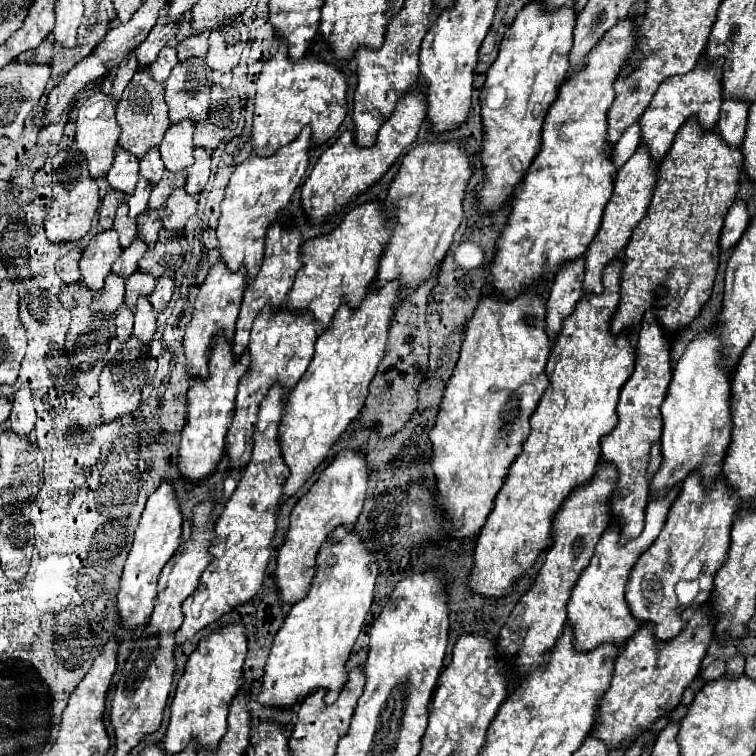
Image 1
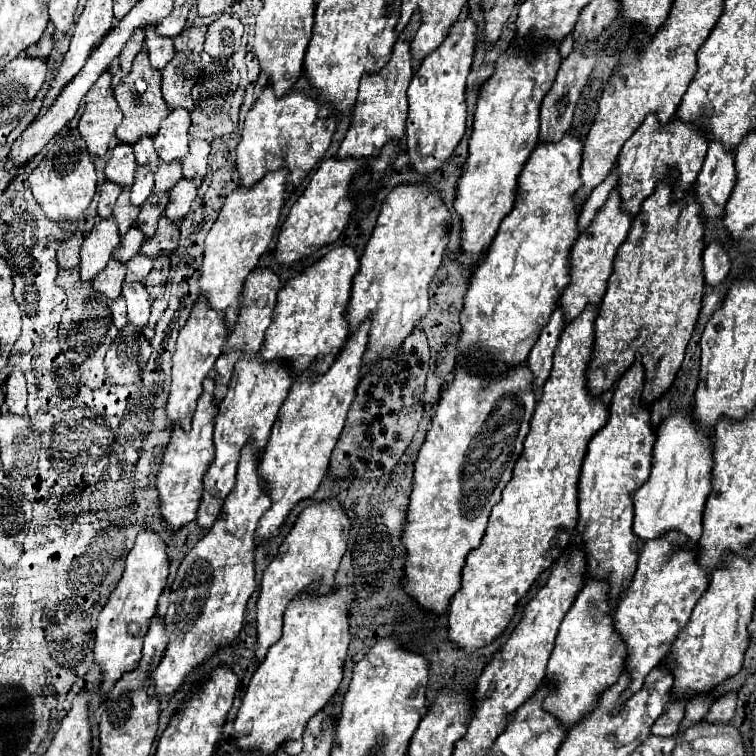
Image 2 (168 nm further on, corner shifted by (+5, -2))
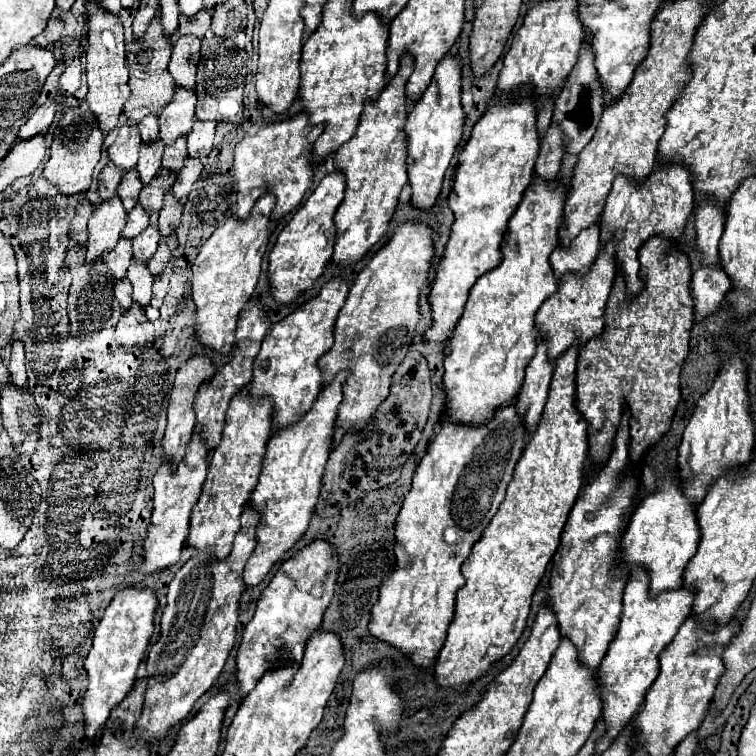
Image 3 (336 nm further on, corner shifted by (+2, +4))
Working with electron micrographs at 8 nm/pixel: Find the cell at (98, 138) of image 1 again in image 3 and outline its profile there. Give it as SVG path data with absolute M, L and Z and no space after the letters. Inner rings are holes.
M88 6L88 48L86 48L86 78L88 78L88 94L86 102L90 112L96 116L100 130L114 130L122 106L130 96L128 90L128 72L126 72L126 52L124 52L124 36L120 36L120 20L110 16L110 12L102 12L102 8Z

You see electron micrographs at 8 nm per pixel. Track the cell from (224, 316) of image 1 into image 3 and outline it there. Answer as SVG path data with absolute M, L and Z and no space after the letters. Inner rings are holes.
M206 354L190 356L186 362L180 364L180 368L176 372L176 380L174 380L174 388L170 392L170 404L168 404L168 426L166 426L166 434L164 434L164 440L162 440L162 446L166 450L166 460L172 466L176 466L182 460L182 456L186 452L186 446L190 442L192 430L196 426L196 416L194 416L196 392L198 392L200 384L204 380L208 380L214 372L216 372L216 366L214 366L214 362Z

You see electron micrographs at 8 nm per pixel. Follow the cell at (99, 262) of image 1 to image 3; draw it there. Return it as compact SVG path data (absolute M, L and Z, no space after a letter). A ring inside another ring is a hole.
M114 196L114 200L102 202L88 220L86 264L98 260L104 252L112 250L120 240L120 232L124 226L126 226L126 212L118 196Z

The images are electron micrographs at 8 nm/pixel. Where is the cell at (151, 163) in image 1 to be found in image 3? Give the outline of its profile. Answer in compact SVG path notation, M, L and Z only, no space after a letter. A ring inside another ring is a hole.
M146 116L140 124L138 124L140 136L144 144L152 144L158 140L158 118L156 116Z

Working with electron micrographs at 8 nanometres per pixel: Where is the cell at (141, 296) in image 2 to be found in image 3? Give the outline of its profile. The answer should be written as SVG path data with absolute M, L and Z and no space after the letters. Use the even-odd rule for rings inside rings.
M130 264L128 268L128 280L134 286L134 294L132 300L140 306L148 306L150 304L150 294L152 294L152 282L154 276L150 274L146 264Z

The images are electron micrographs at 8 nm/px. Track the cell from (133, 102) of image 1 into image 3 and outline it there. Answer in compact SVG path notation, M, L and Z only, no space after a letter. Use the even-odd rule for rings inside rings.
M158 16L152 20L150 30L146 30L146 36L142 36L142 40L136 40L128 54L126 54L126 66L130 70L130 80L128 86L132 90L130 98L124 104L124 114L130 122L140 122L144 116L148 114L160 114L162 108L170 102L170 98L174 96L174 80L168 74L168 60L172 54L172 44L166 44L166 40L162 40L162 28L158 28Z

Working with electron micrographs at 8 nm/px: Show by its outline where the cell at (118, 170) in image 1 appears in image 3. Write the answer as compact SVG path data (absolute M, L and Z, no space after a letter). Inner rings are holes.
M124 124L114 140L114 144L108 148L108 156L110 160L122 168L124 172L132 170L136 160L138 160L138 152L140 152L140 146L142 146L142 140L138 136L138 128L136 126L130 126L130 124Z

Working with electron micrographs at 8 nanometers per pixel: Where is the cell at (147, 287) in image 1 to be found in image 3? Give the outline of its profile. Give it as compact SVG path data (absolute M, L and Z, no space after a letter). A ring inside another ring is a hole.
M154 214L150 218L150 226L132 240L132 244L134 244L134 260L136 262L148 262L154 256L158 240L160 240L156 224L158 224L158 214Z

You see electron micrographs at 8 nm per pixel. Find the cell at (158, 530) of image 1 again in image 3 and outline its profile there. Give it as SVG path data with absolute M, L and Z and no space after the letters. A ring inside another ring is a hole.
M126 586L116 592L112 602L108 604L96 632L94 646L86 656L84 668L88 672L88 690L84 694L84 722L86 722L86 738L94 740L94 736L102 730L104 722L110 716L110 708L120 704L126 692L134 686L138 666L146 654L150 638L154 634L154 616L158 608L156 590Z

